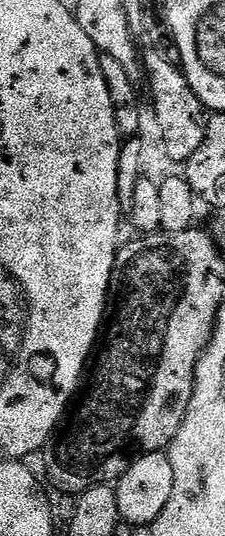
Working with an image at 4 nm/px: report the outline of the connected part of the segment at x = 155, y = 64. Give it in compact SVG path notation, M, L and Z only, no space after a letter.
M146 48L144 52L144 76L148 84L150 80L150 96L154 99L152 107L164 129L165 148L168 149L169 157L181 166L185 165L186 160L196 154L200 142L204 142L208 110L202 105L200 98L196 98L196 90L188 86L188 78L181 67L168 62L168 58L156 54L156 50L151 48Z

